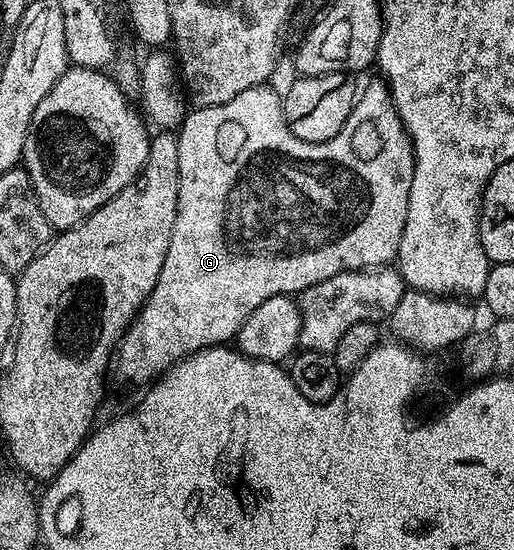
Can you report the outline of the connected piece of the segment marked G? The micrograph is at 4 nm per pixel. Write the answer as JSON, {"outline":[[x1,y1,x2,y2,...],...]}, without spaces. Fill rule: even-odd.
{"outline":[[383,79,376,81,368,89,359,93,352,106,350,118,325,144,301,144,294,138,284,121,284,105,281,97,276,96,272,86,261,86,242,90,238,98,230,98,230,102,222,102,222,106,209,108,192,108,183,117,176,138,178,142,178,174,180,175,180,197,178,198,178,214,174,222,174,234,170,238,170,250,166,250,166,262,162,262,162,274,158,274,158,282,148,295,148,300,142,307,132,325,128,329,118,349,118,364,120,372,132,384,151,385,160,379,173,364,186,359,203,348,215,348,229,343,238,334,242,322,266,298,287,296,305,292,310,286,322,282,326,278,334,278,334,274,343,272,359,272,370,268,388,266,396,259,396,251,402,242,402,230,408,217,410,202,410,186,414,178,414,154,412,139,404,129,404,124,398,118,396,107,392,105,392,95,388,93,388,85]]}

